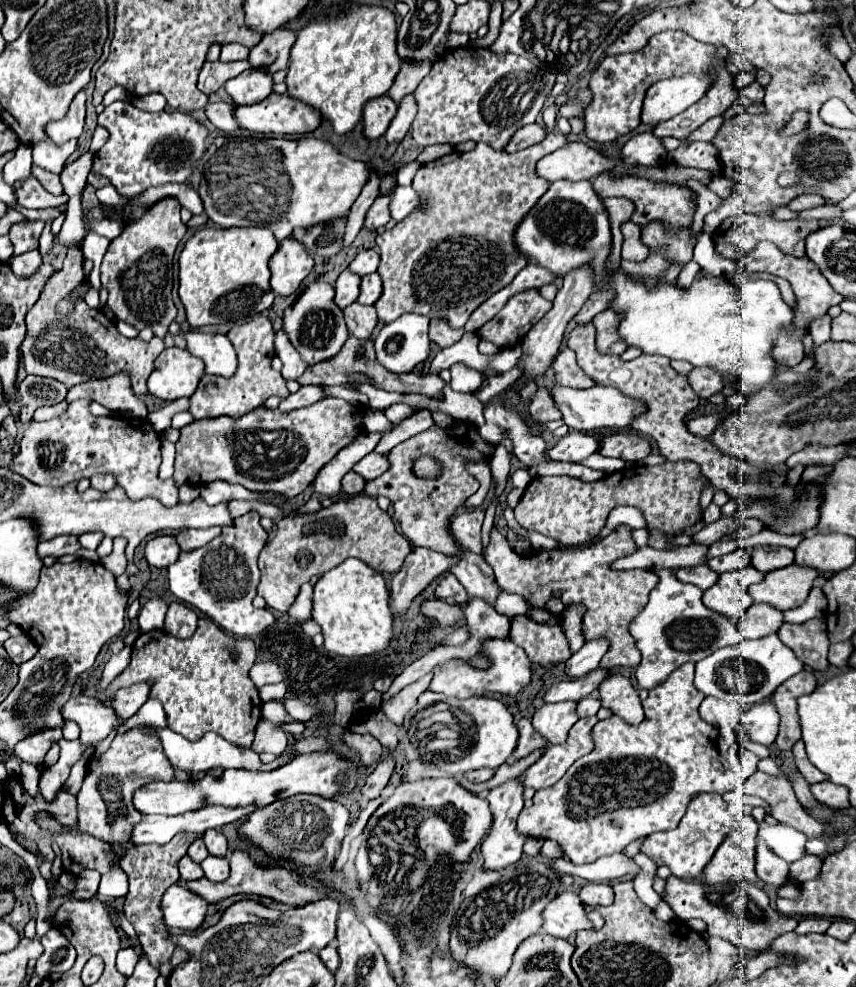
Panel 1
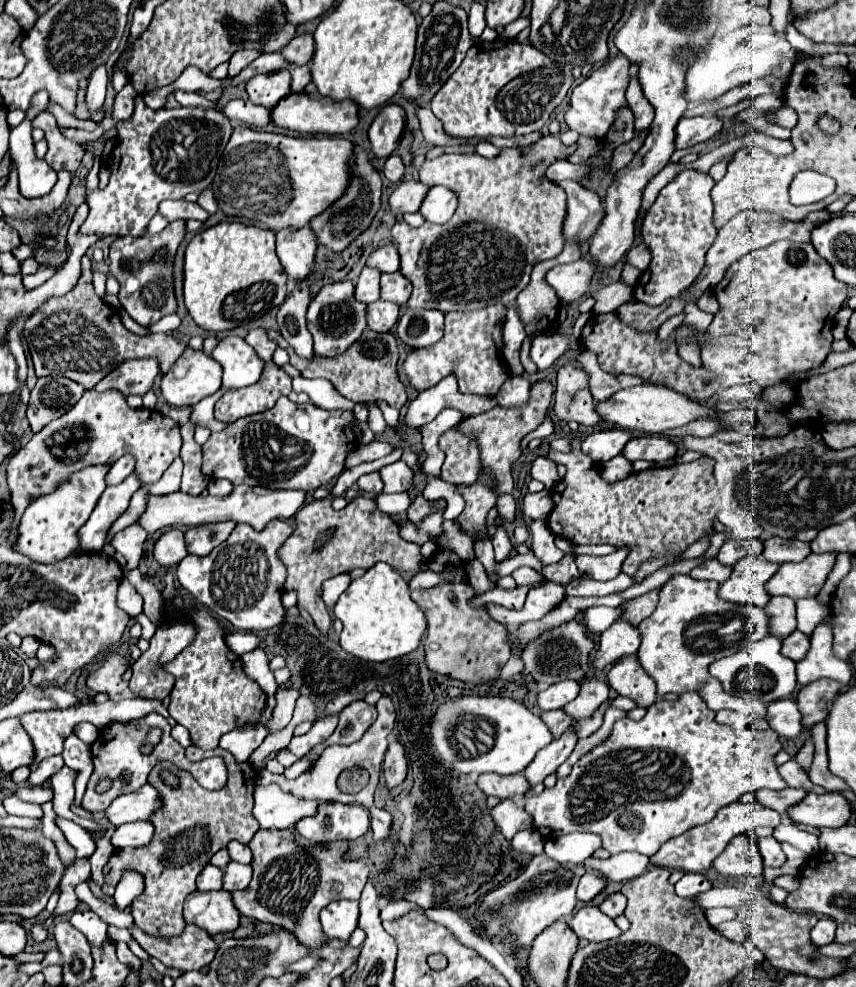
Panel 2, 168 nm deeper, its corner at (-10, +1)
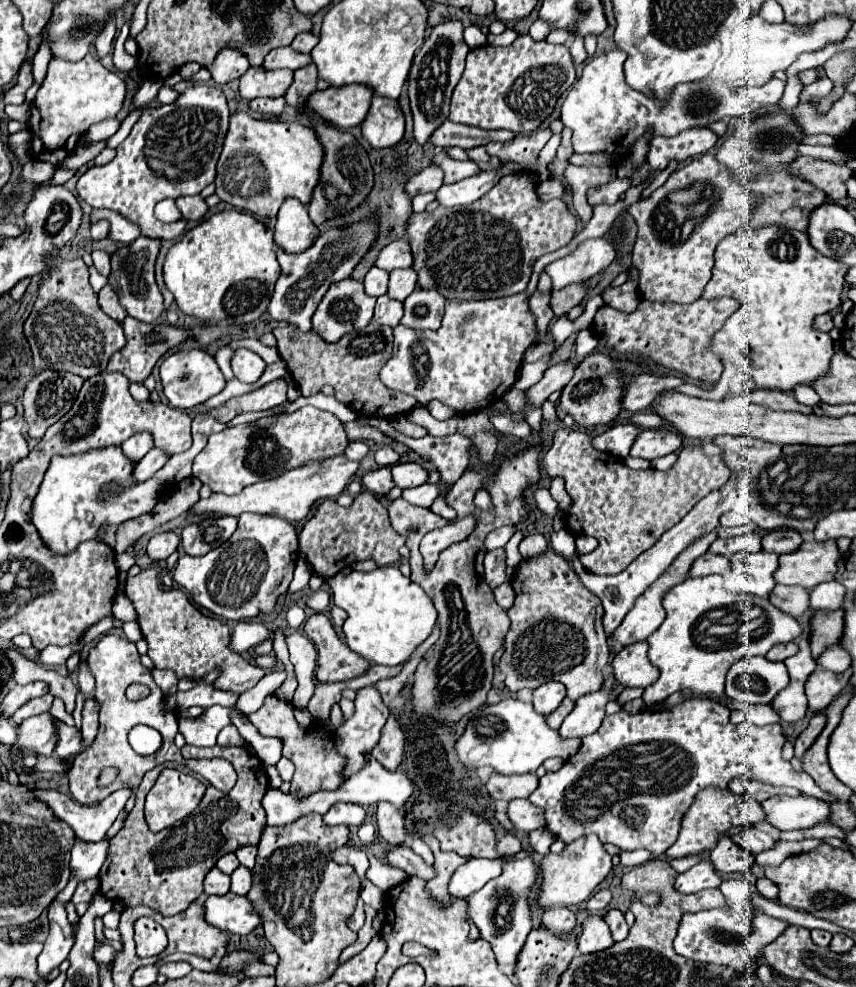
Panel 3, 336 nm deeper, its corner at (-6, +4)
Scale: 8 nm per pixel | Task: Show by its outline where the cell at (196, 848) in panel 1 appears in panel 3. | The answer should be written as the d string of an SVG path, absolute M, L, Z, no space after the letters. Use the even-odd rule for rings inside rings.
M234 853L222 855L222 857L218 859L218 863L216 863L216 867L218 867L222 873L226 873L226 875L230 875L238 865L240 865L240 863L238 863L238 859L236 859Z

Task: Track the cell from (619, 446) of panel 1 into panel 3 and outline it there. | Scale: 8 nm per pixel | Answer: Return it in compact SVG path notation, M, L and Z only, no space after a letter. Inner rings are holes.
M644 429L638 439L632 445L630 455L632 457L642 457L642 459L656 459L664 457L668 453L678 451L682 445L682 435L676 431L668 429Z

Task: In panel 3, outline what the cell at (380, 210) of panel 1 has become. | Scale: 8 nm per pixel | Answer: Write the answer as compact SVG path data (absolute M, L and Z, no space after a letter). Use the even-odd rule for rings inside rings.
M430 165L406 183L406 191L410 197L416 197L418 193L430 193L440 189L442 183L444 183L444 171L438 165Z

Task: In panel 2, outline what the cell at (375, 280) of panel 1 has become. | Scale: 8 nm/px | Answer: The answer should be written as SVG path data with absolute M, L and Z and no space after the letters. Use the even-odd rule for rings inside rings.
M400 272L382 274L380 278L380 298L382 300L402 306L410 298L410 292L412 292L412 284Z

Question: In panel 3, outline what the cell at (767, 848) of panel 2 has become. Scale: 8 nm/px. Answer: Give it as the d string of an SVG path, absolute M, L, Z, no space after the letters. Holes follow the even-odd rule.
M748 827L738 835L732 835L732 841L736 841L740 847L750 851L752 855L758 855L760 851L766 851L774 845L774 839L768 833L758 831L756 827Z

